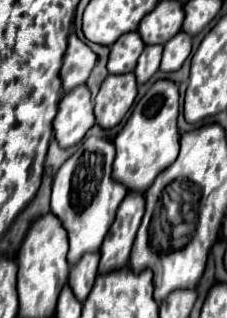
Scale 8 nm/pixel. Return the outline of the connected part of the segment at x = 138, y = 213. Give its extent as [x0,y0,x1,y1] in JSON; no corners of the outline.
[99,192,145,274]

